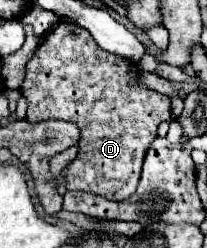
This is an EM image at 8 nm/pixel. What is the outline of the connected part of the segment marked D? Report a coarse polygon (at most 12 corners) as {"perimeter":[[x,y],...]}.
{"perimeter":[[64,19],[28,61],[32,123],[80,129],[68,191],[136,191],[172,115]]}

